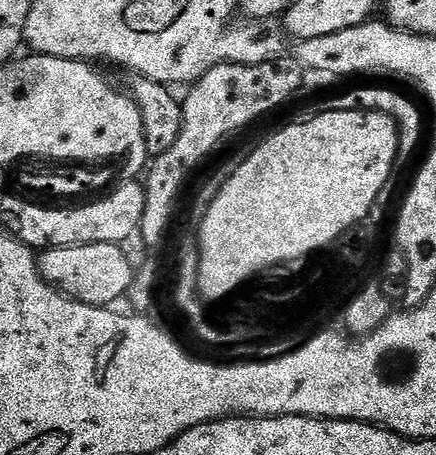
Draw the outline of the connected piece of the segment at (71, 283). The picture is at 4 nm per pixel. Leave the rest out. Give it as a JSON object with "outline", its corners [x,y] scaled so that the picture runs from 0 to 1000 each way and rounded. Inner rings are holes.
{"outline":[[[190,536],[188,541],[151,541],[149,545],[106,545],[89,556],[83,574],[92,609],[122,633],[147,644],[163,659],[190,668],[211,668],[220,677],[257,673],[266,657],[282,653],[305,615],[305,593],[271,536]]]}

